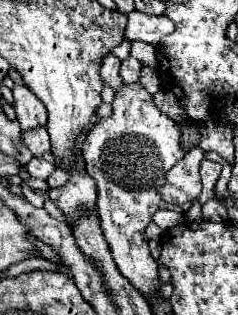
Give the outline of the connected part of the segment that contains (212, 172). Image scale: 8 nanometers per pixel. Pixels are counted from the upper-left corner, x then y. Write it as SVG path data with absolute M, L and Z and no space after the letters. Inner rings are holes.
M204 159L202 167L200 167L200 175L202 175L202 193L198 197L200 203L206 203L208 199L214 199L214 185L220 177L222 171L222 163L220 161L212 161L212 159Z

